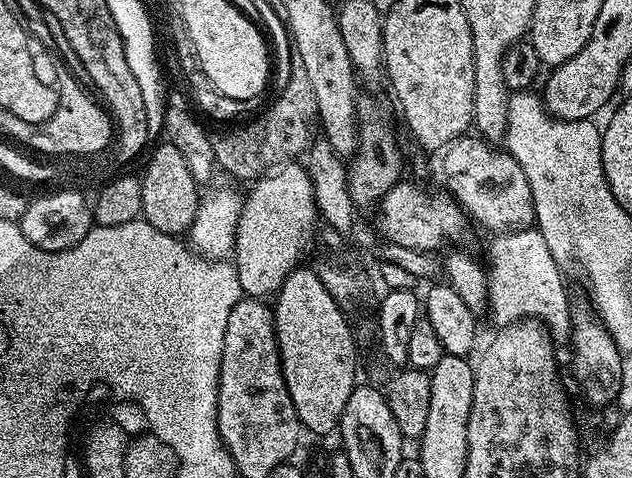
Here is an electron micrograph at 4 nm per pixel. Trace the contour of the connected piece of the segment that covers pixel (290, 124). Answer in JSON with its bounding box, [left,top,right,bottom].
[213,50,319,180]

